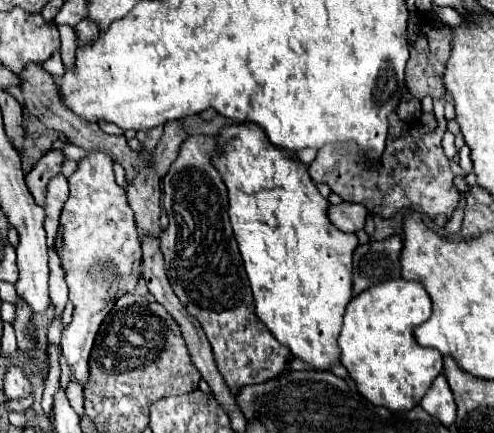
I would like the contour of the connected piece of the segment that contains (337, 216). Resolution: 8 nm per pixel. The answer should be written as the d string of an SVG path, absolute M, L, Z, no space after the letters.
M342 202L338 206L328 206L328 218L334 226L338 226L342 232L358 232L364 228L366 222L366 208L360 204Z

